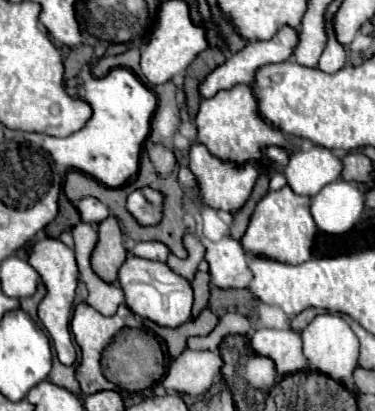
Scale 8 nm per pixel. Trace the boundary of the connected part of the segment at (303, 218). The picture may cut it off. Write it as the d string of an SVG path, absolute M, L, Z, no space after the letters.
M288 185L280 191L268 191L254 209L250 225L240 239L248 255L262 255L262 259L278 259L278 263L298 265L310 259L316 223L310 215L310 197L296 195Z

